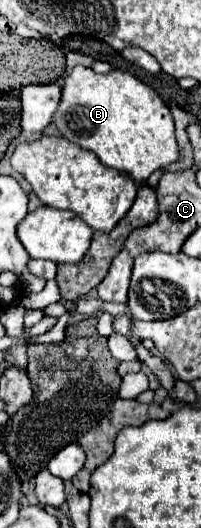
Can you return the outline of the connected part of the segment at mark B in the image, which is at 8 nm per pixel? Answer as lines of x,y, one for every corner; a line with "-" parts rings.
75,66
73,72
63,82
63,94
53,122
67,140
85,150
95,152
97,158
109,168
131,174
131,178
141,182
145,182
157,168
163,168
179,158
171,108
161,100
161,96
151,86
123,70
95,74
91,68

